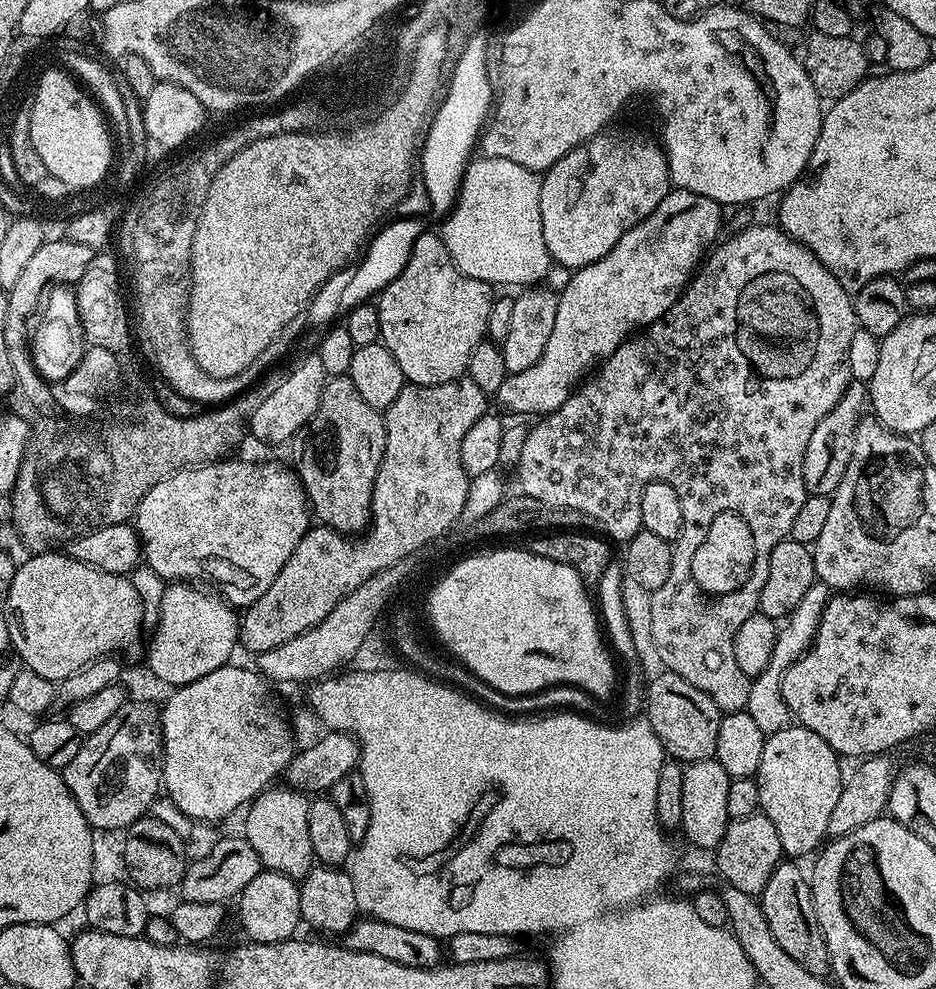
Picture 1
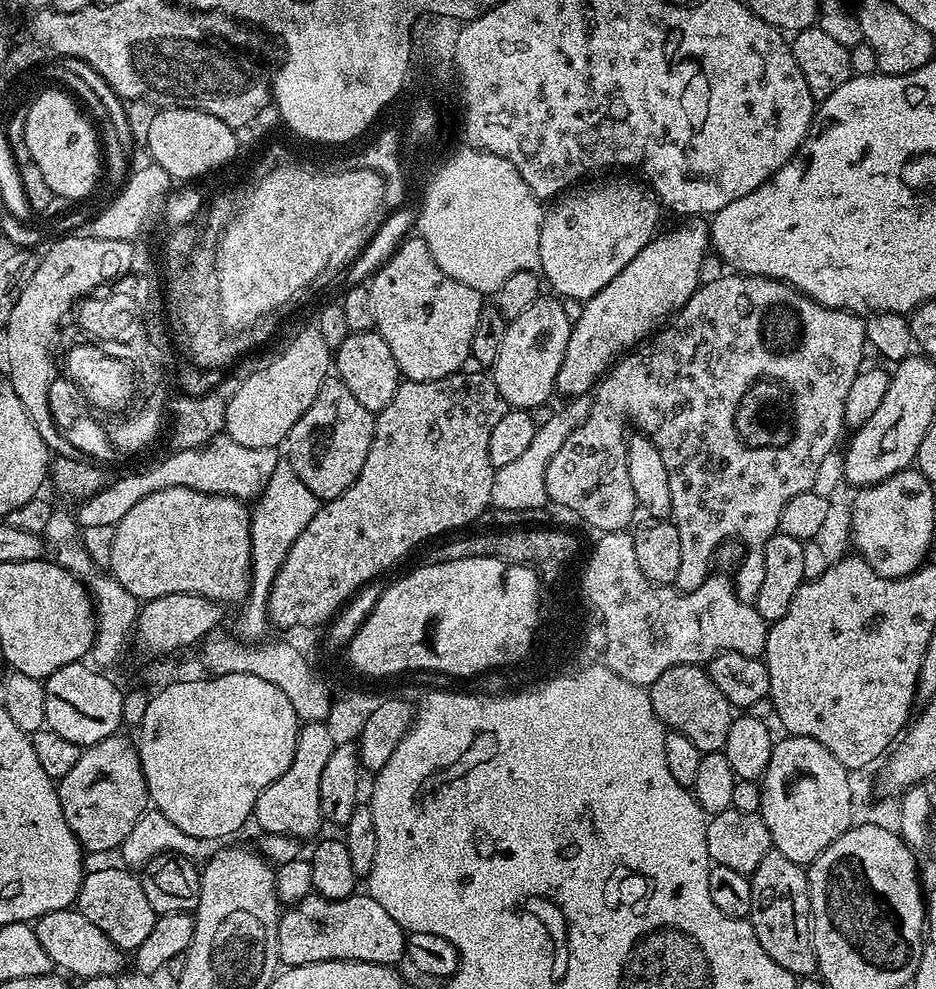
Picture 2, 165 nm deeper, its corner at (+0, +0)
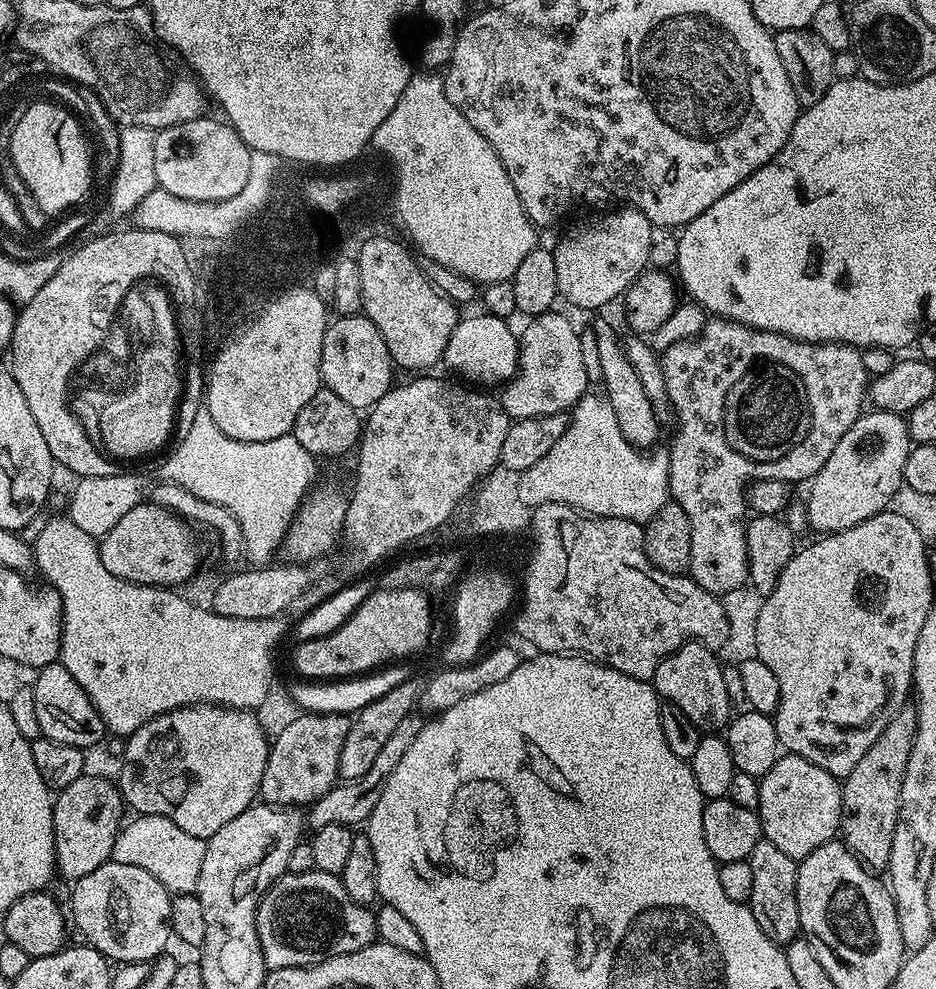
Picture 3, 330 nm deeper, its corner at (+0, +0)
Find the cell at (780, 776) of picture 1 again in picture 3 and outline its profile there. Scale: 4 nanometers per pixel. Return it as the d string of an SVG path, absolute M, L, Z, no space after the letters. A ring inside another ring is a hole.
M781 754L759 782L760 830L763 839L778 846L782 854L799 862L814 854L818 846L837 839L844 790L841 781L822 770L822 766L814 766L814 762L806 762L801 756Z

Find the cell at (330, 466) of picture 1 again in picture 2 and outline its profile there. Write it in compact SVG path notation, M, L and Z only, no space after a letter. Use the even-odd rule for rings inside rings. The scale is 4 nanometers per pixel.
M332 374L322 382L318 390L318 398L294 422L286 441L286 459L298 474L298 478L320 502L338 498L358 478L363 464L366 463L366 454L370 454L370 442L374 442L376 417L354 394L346 382Z

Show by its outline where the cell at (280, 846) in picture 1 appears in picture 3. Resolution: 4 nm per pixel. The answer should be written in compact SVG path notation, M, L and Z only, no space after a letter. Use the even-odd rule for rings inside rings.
M304 712L281 732L275 733L268 749L266 770L262 770L259 799L277 808L299 809L320 800L338 782L338 758L342 742L350 734L351 719L342 713Z

